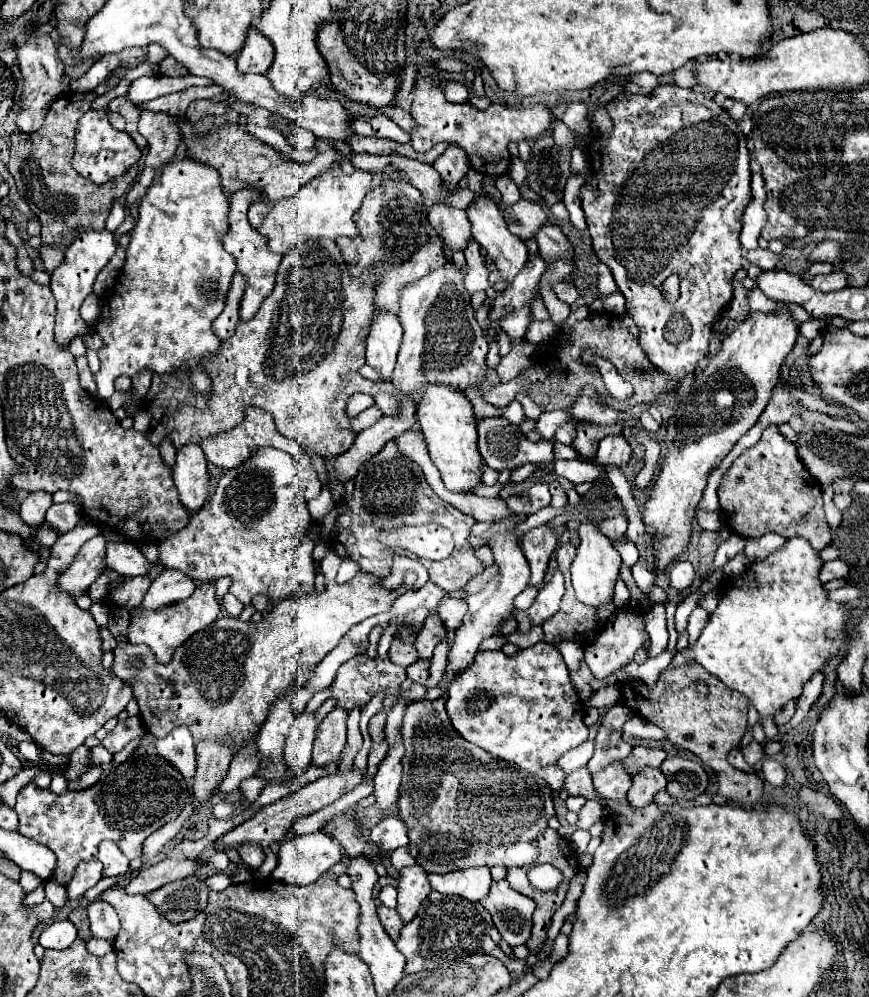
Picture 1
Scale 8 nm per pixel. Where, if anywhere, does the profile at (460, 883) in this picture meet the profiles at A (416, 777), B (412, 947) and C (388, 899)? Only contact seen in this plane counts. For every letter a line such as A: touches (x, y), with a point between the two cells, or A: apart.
A: touches (459, 869)
B: touches (454, 895)
C: apart

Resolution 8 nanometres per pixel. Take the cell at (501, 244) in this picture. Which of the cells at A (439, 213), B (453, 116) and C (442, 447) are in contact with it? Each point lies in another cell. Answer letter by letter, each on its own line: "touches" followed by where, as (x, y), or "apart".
A: touches (470, 223)
B: touches (477, 171)
C: apart

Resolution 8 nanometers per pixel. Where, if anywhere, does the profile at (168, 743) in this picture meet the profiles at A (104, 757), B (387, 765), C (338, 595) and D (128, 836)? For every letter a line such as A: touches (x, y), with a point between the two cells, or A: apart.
A: apart
B: apart
C: touches (177, 727)
D: touches (171, 763)

